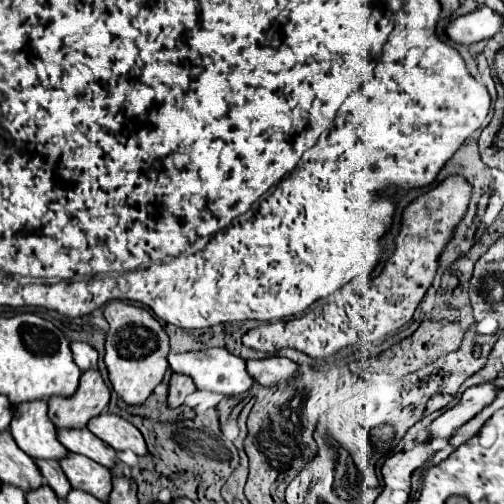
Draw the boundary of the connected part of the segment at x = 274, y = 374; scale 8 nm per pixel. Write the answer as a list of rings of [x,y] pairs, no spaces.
[[[270,356],[260,360],[246,360],[246,370],[258,384],[286,382],[296,374],[296,364],[284,356]]]

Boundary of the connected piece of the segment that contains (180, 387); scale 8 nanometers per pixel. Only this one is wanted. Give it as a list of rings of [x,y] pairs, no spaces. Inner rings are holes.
[[[172,374],[170,376],[170,384],[168,384],[168,406],[170,408],[178,408],[180,404],[184,404],[184,398],[188,394],[192,394],[194,390],[196,390],[196,386],[190,380],[190,376]]]

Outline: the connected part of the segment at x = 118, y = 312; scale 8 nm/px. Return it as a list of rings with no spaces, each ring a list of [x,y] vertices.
[[[110,302],[104,306],[104,318],[110,326],[106,332],[104,362],[108,368],[112,388],[126,404],[142,404],[152,394],[152,390],[162,382],[168,370],[168,336],[160,322],[140,306]]]

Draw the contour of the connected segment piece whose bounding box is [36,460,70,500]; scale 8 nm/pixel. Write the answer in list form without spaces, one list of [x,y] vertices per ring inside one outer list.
[[[36,460],[36,466],[38,466],[42,478],[46,480],[46,484],[56,492],[56,496],[60,500],[64,500],[64,496],[70,492],[70,484],[68,484],[58,460]]]

